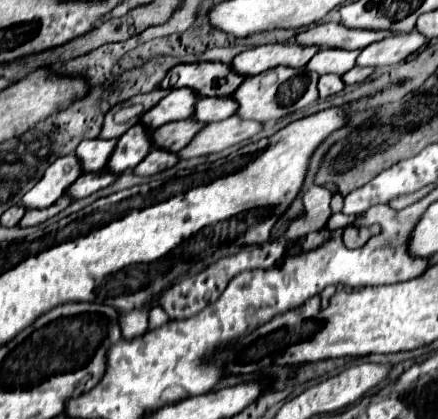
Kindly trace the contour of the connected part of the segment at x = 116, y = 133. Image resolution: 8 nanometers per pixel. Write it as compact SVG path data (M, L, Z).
M113 107L113 109L105 115L105 123L103 123L103 129L101 129L101 139L119 139L129 127L133 127L133 125L139 121L139 117L133 117L133 119L129 119L127 123L117 125L117 123L113 121L113 115L115 115L117 109L119 109L119 107Z

